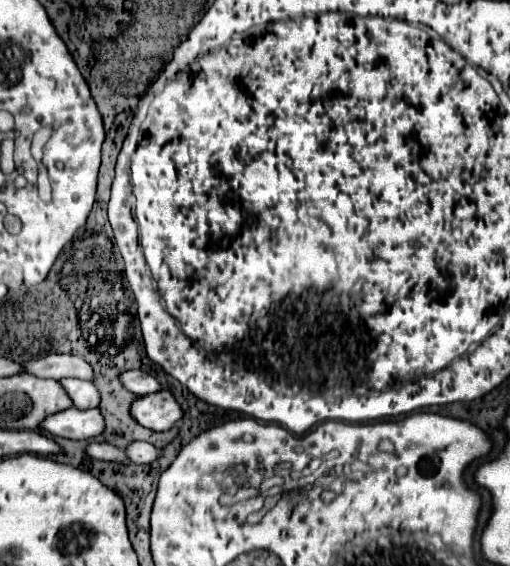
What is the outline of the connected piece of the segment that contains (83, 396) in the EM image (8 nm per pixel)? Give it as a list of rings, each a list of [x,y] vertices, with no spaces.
[[[62,379],[60,385],[72,399],[76,409],[92,409],[98,407],[100,397],[92,381],[82,381],[82,379]]]

